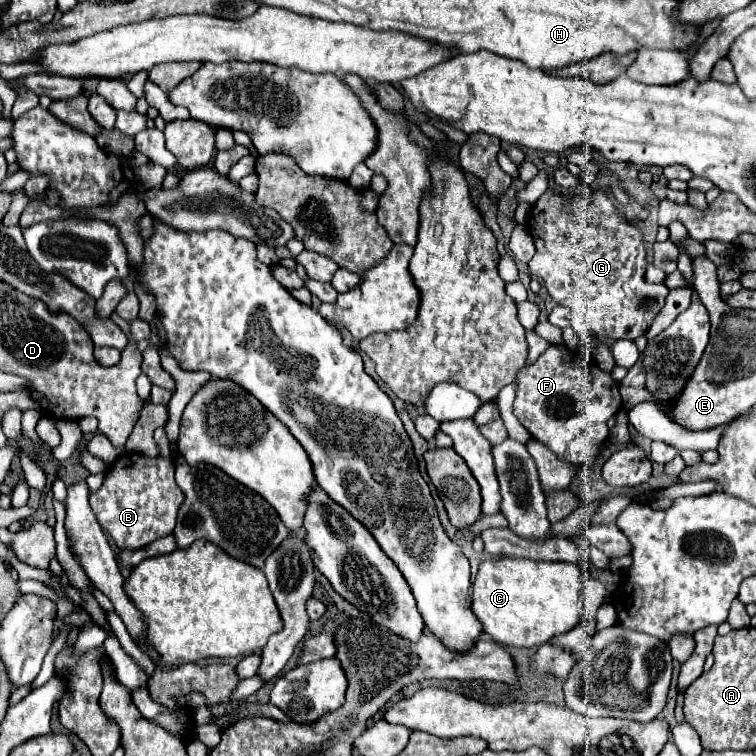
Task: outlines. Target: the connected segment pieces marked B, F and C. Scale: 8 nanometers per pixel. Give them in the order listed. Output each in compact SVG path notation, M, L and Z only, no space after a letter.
M125 451L125 455L121 455L121 459L117 459L117 463L113 463L113 467L107 467L105 471L105 479L103 485L89 495L89 503L93 513L97 515L101 527L113 537L115 545L119 549L141 549L149 543L153 543L155 539L161 539L169 533L173 533L175 527L175 517L177 517L177 509L183 503L183 493L175 483L173 477L173 461L171 459L151 459L133 451Z
M549 345L545 353L531 365L517 373L517 397L513 413L519 423L549 447L561 461L577 467L581 499L590 503L591 467L599 457L599 449L609 437L607 421L621 409L621 395L617 381L601 371L595 361L583 359L565 345Z
M501 557L481 563L471 597L473 611L493 641L509 647L539 647L579 623L583 607L579 591L579 565Z

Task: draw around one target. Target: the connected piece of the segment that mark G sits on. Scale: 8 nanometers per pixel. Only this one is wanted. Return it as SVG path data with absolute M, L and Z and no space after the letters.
M547 191L535 203L531 219L527 223L537 247L537 253L527 263L529 273L545 283L549 295L559 305L565 305L571 309L569 321L575 331L591 331L597 337L597 341L607 347L611 347L619 339L635 341L637 337L645 335L645 331L651 327L653 319L663 309L665 297L669 293L665 285L651 285L645 281L647 259L645 259L645 243L641 239L641 231L629 225L627 219L615 211L605 191L595 191L593 201L587 205L583 213L577 213L577 215L563 211L565 201L567 201L565 195Z

